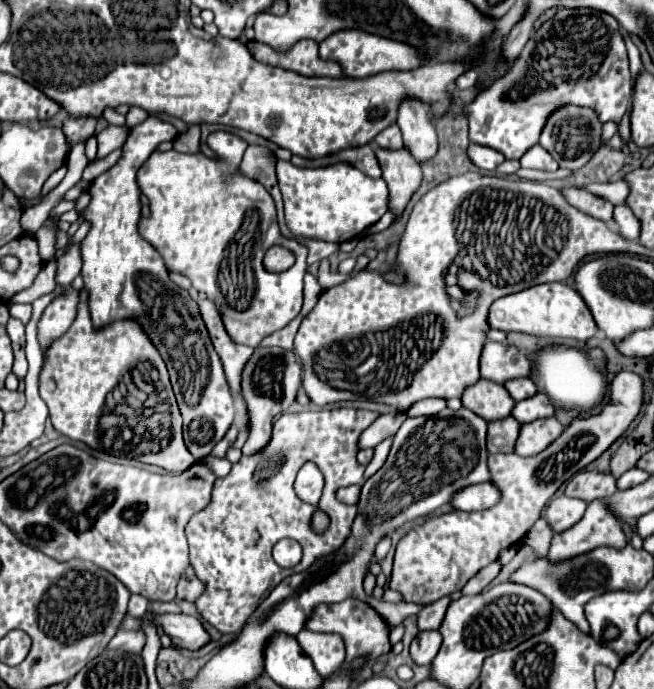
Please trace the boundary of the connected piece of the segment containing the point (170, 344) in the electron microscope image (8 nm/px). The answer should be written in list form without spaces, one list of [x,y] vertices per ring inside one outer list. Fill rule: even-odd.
[[[149,116],[145,122],[131,128],[123,146],[123,156],[117,164],[91,182],[91,202],[83,210],[83,220],[87,220],[91,228],[81,242],[81,276],[89,290],[89,310],[95,328],[115,320],[135,318],[161,352],[183,416],[185,446],[199,460],[211,454],[213,446],[229,430],[235,416],[233,398],[197,302],[191,300],[187,290],[169,280],[161,254],[139,234],[141,190],[137,184],[137,170],[161,142],[173,140],[175,134],[175,126]]]

